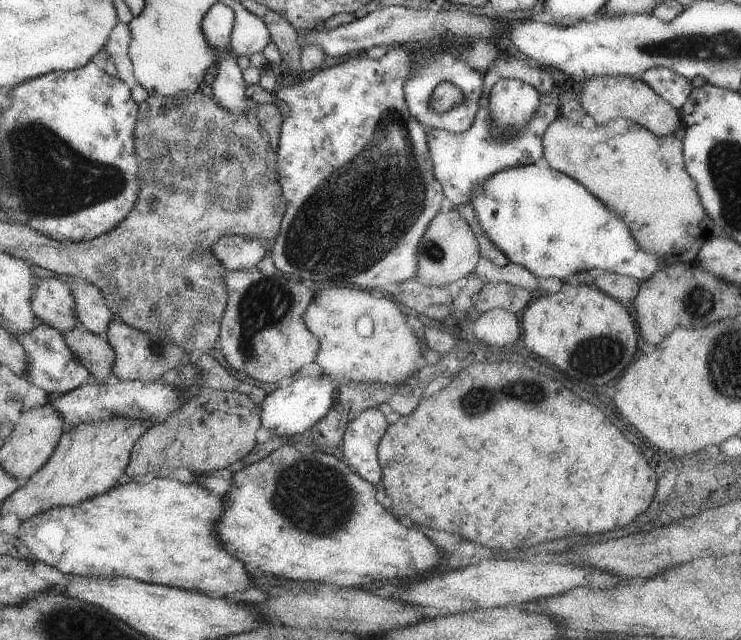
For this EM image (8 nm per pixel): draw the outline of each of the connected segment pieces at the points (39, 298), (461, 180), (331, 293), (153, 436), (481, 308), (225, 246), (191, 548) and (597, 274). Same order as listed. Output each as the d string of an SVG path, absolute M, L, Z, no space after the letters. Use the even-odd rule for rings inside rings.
M57 277L41 279L32 288L30 307L43 323L62 334L78 325L70 288Z
M506 56L505 60L492 64L483 75L484 81L477 101L477 110L469 128L457 134L439 129L426 129L432 173L442 186L442 195L445 200L449 200L452 208L470 204L472 190L494 172L517 165L533 166L533 162L537 162L542 157L542 136L545 129L555 120L555 117L559 116L556 90L560 84L551 78L549 72L545 73L539 68L531 68L527 66L525 60L521 61L519 58ZM499 79L517 79L530 84L538 92L538 107L528 120L527 126L516 136L510 136L504 142L500 140L493 142L489 134L488 94L493 83Z
M322 285L319 289L319 294L314 295L313 298L309 301L307 307L302 314L303 322L307 327L307 330L317 339L319 343L314 362L319 365L323 375L327 375L331 379L335 380L336 378L345 378L349 383L363 383L364 381L371 383L381 383L386 385L394 385L396 382L402 381L404 378L407 378L411 373L414 373L417 369L421 368L424 364L423 357L421 353L425 346L423 344L423 339L420 334L414 333L410 330L404 322L404 314L399 310L399 306L395 304L395 301L389 300L389 298L384 298L383 296L373 297L371 292L368 292L363 289L358 289L357 287L351 287L347 285Z
M199 387L197 394L172 412L162 423L149 426L134 441L129 460L124 472L129 478L156 472L159 469L187 468L191 472L205 474L208 470L221 470L234 463L237 459L251 452L255 444L255 431L260 427L257 405L243 393L235 391L213 390Z
M487 283L478 292L479 299L475 304L478 314L483 314L494 308L503 308L514 315L521 313L534 297L527 289L522 289L507 283Z
M229 235L219 237L212 244L211 252L228 272L255 269L255 264L265 256L266 249L265 241Z
M158 477L145 484L130 481L79 504L53 507L21 521L16 539L30 552L33 560L53 566L64 574L107 578L129 576L154 585L224 596L250 588L253 581L248 568L229 554L214 535L214 521L220 520L223 504L221 497L205 490L199 482L182 483L177 479Z
M593 269L589 271L589 282L607 296L625 302L637 294L640 282L630 276Z

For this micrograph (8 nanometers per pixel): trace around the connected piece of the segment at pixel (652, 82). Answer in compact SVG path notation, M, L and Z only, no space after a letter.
M649 67L641 72L639 78L678 111L692 89L684 76L665 67Z

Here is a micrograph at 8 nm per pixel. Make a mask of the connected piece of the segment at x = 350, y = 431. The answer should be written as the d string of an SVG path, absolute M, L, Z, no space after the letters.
M371 407L351 420L341 437L343 462L372 485L383 478L376 452L388 426L383 414Z

